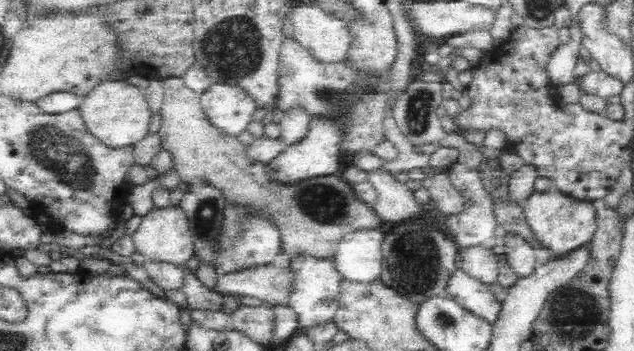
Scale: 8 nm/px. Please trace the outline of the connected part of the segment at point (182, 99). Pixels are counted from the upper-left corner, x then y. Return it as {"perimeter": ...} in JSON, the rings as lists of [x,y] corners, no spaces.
{"perimeter":[[[166,75],[159,79],[163,90],[163,103],[159,110],[161,128],[157,134],[161,140],[161,148],[170,151],[173,167],[178,170],[182,181],[192,184],[198,179],[206,179],[226,197],[226,202],[236,201],[244,206],[262,207],[270,211],[272,218],[282,231],[282,253],[289,257],[296,255],[314,255],[316,257],[332,257],[338,243],[347,234],[356,230],[380,229],[383,220],[373,211],[371,206],[362,202],[354,192],[351,183],[339,174],[321,176],[298,182],[294,186],[282,186],[268,180],[264,164],[250,162],[245,156],[245,145],[236,136],[226,136],[214,129],[201,107],[200,95],[186,87],[183,77]]]}

